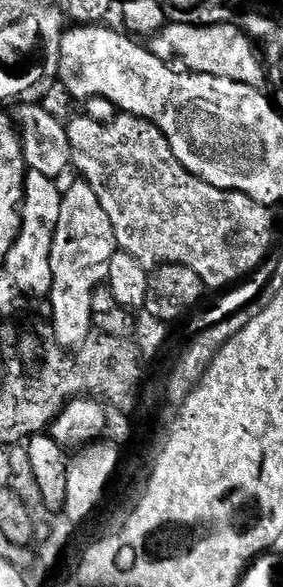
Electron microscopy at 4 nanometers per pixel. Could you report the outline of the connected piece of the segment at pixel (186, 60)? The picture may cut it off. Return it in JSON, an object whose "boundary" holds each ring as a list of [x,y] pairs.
{"boundary":[[[178,22],[166,24],[158,34],[153,35],[151,49],[159,60],[191,74],[219,76],[223,80],[235,80],[239,84],[258,88],[264,87],[267,82],[267,67],[258,47],[237,24],[219,26],[188,26]]]}

